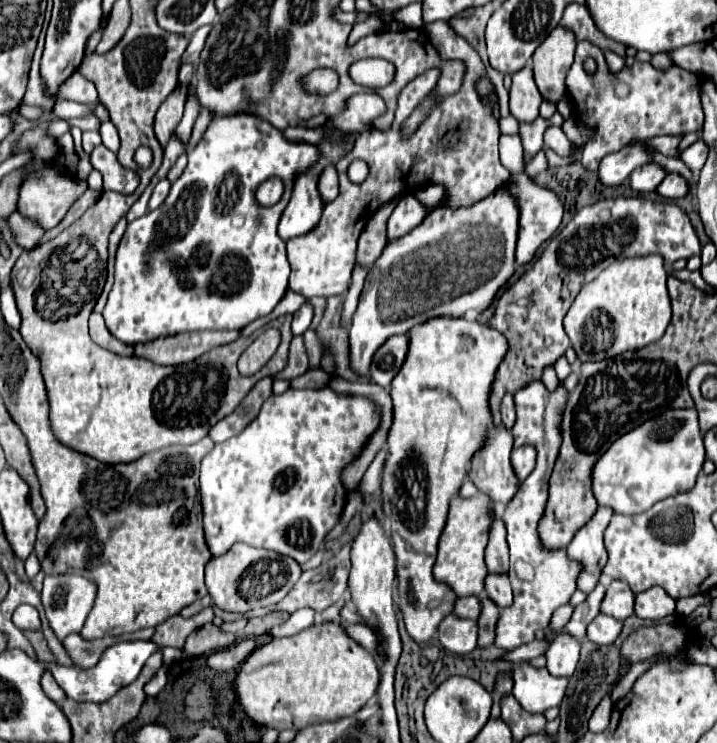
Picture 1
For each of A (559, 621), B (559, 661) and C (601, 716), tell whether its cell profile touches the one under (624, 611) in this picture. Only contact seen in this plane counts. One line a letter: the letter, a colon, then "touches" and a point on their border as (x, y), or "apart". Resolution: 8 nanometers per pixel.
A: apart
B: apart
C: apart

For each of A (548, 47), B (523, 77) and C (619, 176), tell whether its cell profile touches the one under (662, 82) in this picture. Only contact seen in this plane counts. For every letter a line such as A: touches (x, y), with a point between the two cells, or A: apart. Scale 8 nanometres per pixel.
A: touches (570, 68)
B: apart
C: touches (608, 154)

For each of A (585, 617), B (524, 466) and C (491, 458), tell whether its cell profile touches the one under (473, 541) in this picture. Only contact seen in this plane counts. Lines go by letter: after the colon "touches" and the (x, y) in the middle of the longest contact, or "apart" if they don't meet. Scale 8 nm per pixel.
A: apart
B: apart
C: touches (487, 497)

